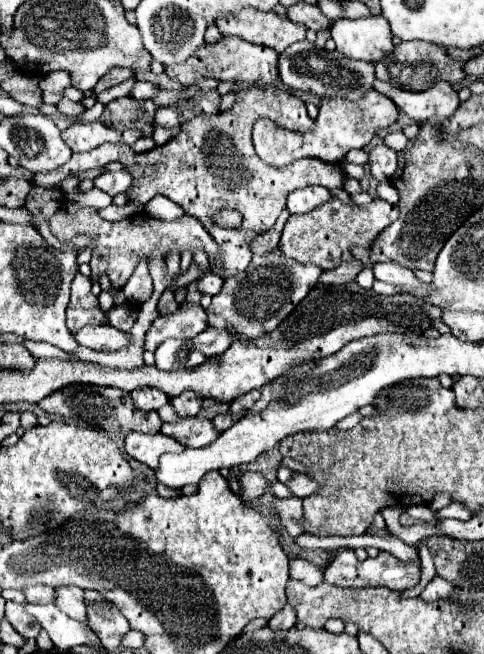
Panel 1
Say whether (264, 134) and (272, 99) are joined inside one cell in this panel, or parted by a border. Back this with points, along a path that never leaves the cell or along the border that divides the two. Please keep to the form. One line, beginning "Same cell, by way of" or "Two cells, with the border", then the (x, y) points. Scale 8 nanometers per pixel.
Two cells, with the border (294, 131), (276, 128), (274, 123), (268, 121), (256, 122), (252, 134), (254, 148), (257, 155), (265, 162)

